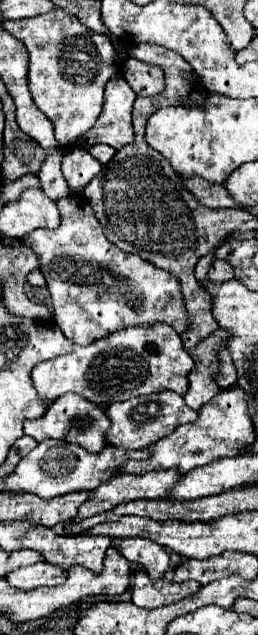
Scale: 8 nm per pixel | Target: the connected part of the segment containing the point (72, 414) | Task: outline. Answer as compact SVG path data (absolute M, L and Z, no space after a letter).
M64 394L60 398L56 398L56 402L46 410L46 414L38 420L26 420L24 422L24 434L32 436L36 442L42 442L46 438L56 438L56 440L64 440L64 442L74 442L82 448L86 448L88 452L100 452L104 450L106 442L106 430L108 430L110 422L106 418L106 414L92 402L88 402L86 398L80 398L80 394Z

